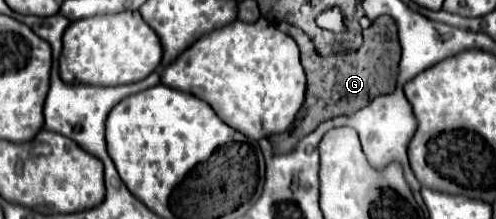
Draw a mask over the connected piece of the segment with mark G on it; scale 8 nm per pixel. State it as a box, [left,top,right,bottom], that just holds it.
[269,17,401,153]

